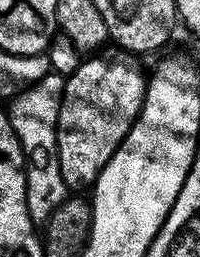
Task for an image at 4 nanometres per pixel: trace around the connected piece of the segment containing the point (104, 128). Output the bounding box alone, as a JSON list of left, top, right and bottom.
[56,55,148,191]

